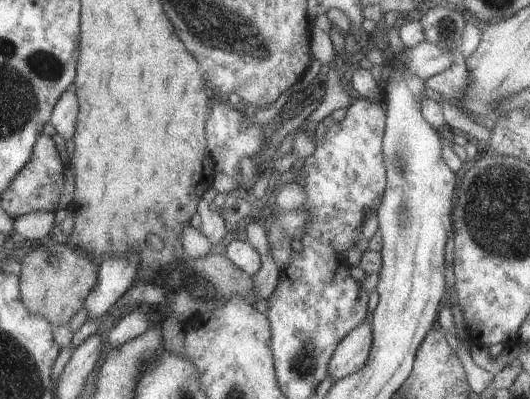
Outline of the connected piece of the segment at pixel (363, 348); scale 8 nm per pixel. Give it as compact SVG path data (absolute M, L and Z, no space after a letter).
M365 321L338 342L328 362L328 375L334 381L358 371L365 364L371 350L372 333L369 323Z

